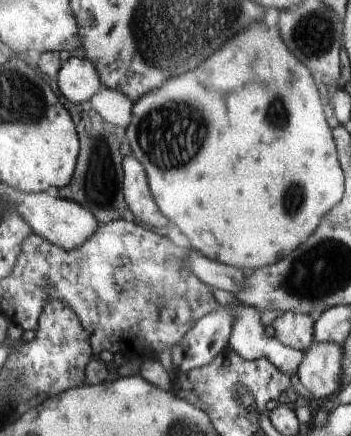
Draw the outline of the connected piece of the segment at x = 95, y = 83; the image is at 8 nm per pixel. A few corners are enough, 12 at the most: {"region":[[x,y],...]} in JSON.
{"region":[[73,54],[57,75],[73,104],[104,87],[93,62]]}

